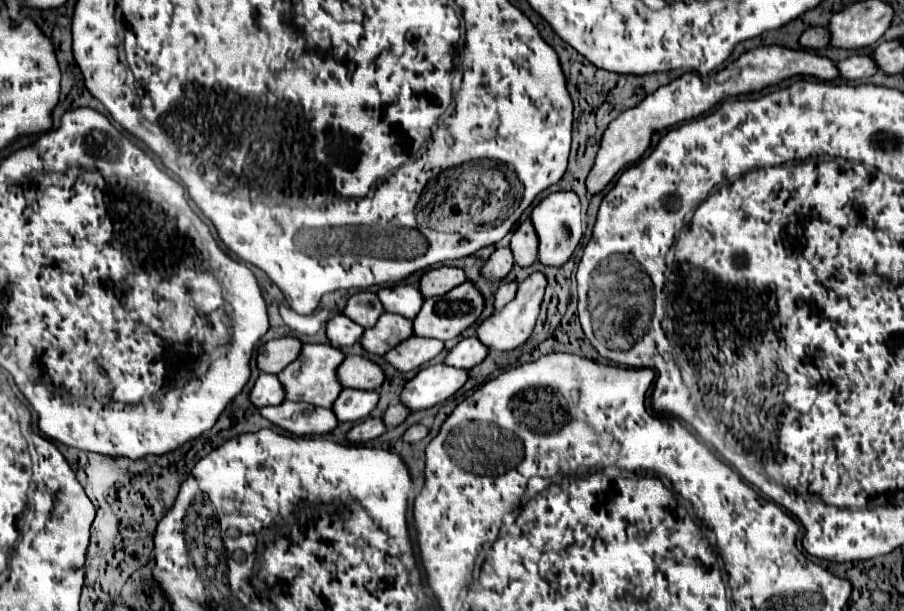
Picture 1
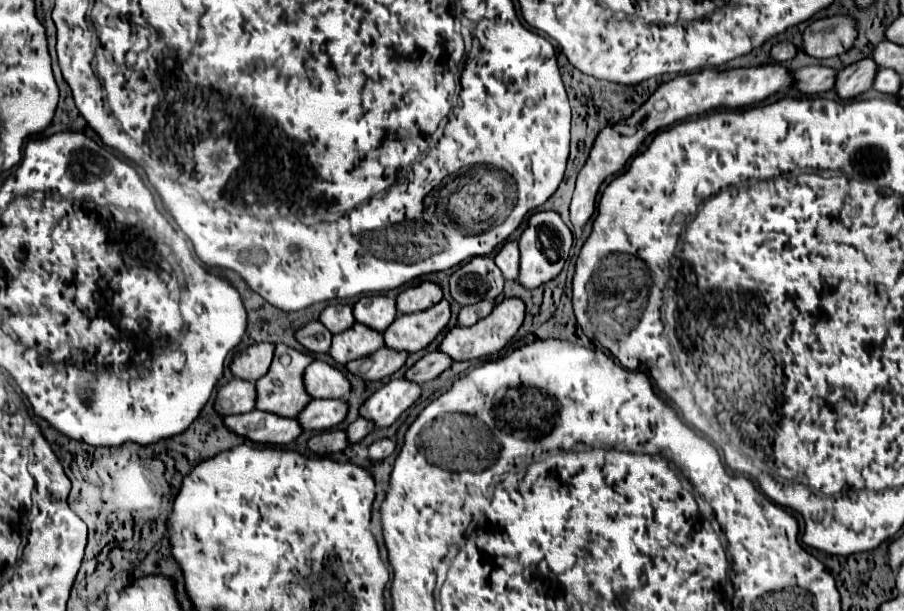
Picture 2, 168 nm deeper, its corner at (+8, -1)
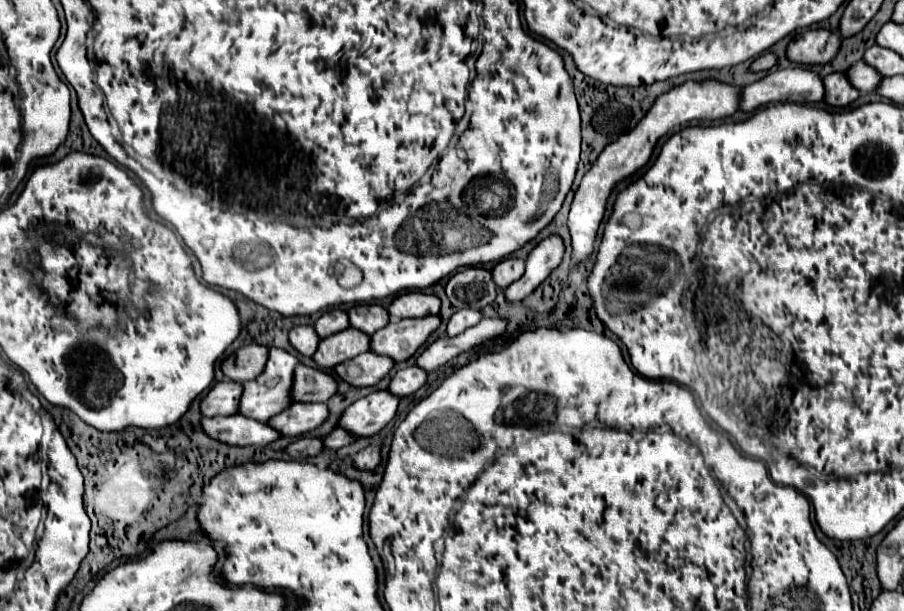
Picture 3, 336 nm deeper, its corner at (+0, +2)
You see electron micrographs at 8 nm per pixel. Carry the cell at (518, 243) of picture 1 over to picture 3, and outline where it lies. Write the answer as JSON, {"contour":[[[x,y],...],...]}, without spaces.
{"contour":[[[505,259],[493,267],[493,279],[499,289],[507,289],[513,281],[521,279],[523,273],[525,273],[523,259]]]}

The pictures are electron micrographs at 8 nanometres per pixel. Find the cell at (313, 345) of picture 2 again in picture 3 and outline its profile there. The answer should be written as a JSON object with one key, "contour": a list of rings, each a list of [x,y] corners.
{"contour":[[[299,325],[299,327],[293,327],[289,331],[289,339],[291,339],[291,345],[301,353],[301,355],[307,355],[311,357],[319,343],[321,343],[321,337],[315,333],[315,327],[313,325]]]}

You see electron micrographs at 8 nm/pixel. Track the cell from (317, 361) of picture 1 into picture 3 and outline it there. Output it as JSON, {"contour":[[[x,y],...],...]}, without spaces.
{"contour":[[[271,347],[269,349],[269,363],[267,363],[263,375],[259,375],[259,379],[253,379],[251,383],[243,383],[243,399],[241,399],[239,413],[247,415],[251,419],[269,421],[271,417],[279,415],[279,411],[287,409],[293,403],[291,391],[293,391],[293,375],[295,375],[297,365],[299,365],[299,359],[295,355],[287,353],[285,349]]]}

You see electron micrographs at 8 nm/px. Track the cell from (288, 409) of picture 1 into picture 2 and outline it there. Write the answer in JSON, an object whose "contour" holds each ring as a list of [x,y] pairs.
{"contour":[[[261,410],[225,416],[223,424],[229,432],[243,436],[255,444],[289,444],[303,432],[295,418],[279,418]]]}

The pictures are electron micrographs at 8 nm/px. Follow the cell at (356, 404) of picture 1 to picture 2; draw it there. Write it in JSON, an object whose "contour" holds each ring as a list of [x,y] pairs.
{"contour":[[[311,400],[295,420],[301,424],[305,432],[313,430],[329,430],[337,426],[347,414],[345,400]]]}

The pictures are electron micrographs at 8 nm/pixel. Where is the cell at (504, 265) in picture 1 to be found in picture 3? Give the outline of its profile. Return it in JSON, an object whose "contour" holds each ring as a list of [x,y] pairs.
{"contour":[[[465,267],[459,273],[455,273],[447,287],[447,297],[453,303],[453,307],[475,307],[483,309],[485,305],[491,305],[497,297],[497,285],[493,281],[491,269],[485,267]]]}

